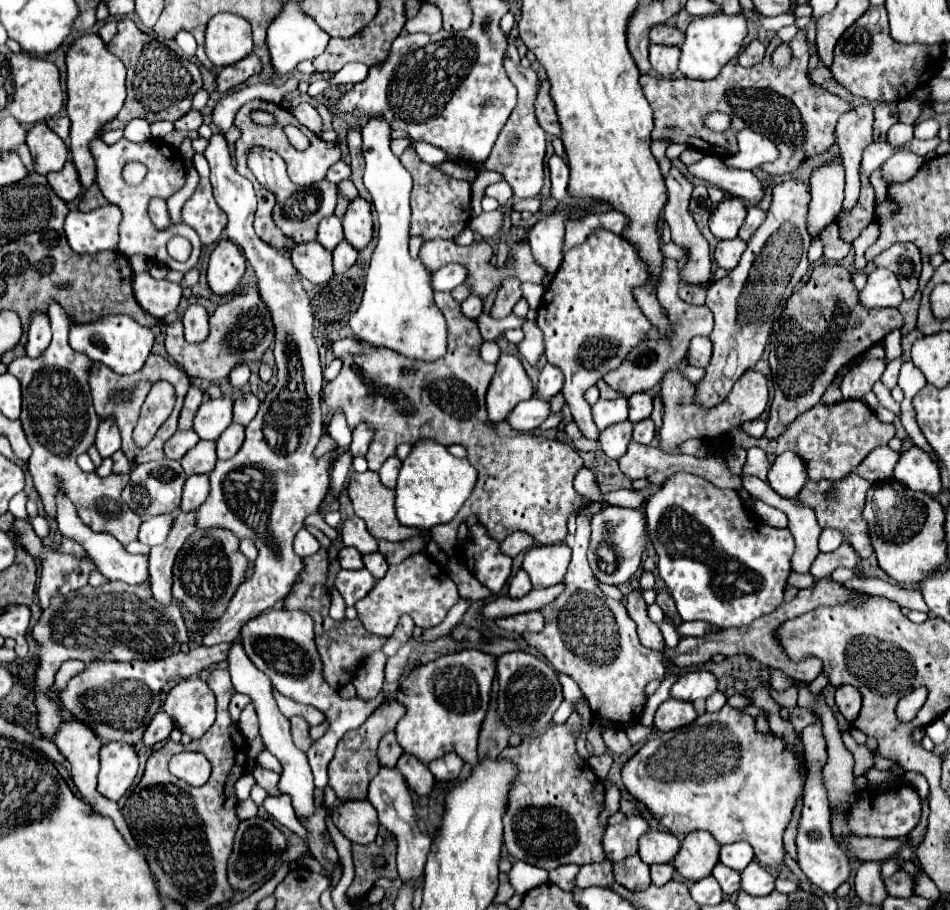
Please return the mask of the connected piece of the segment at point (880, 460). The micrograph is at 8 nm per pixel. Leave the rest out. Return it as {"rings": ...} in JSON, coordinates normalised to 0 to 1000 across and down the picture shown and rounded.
{"rings":[[[923,491],[908,504],[908,509],[900,515],[900,520],[917,531],[929,531],[940,524],[940,513],[946,507],[948,498],[938,496],[936,491]]]}

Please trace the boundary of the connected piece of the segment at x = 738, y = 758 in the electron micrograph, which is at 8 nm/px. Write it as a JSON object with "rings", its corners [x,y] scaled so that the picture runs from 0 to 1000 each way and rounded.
{"rings":[[[761,777],[755,784],[742,784],[719,801],[681,812],[673,827],[654,845],[660,869],[679,882],[696,907],[700,907],[708,918],[719,922],[727,913],[742,911],[759,929],[786,924],[793,929],[797,946],[812,955],[818,955],[824,948],[824,915],[833,904],[833,893],[839,880],[845,876],[849,852],[847,830],[835,827],[826,812],[814,803],[799,805],[791,786],[769,777]]]}

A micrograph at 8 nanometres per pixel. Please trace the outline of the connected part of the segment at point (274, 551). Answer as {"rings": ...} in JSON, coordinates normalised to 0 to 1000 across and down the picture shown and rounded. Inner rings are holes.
{"rings":[[[224,146],[214,170],[222,181],[226,221],[241,238],[237,254],[241,263],[256,274],[256,280],[268,298],[271,320],[285,342],[292,399],[289,427],[279,436],[273,454],[260,467],[258,487],[252,498],[241,507],[228,507],[226,515],[220,520],[222,544],[207,562],[207,581],[239,581],[252,592],[264,592],[273,605],[266,621],[266,632],[252,643],[235,680],[231,680],[224,693],[214,700],[214,709],[222,711],[226,707],[247,702],[260,682],[287,669],[304,654],[321,623],[319,614],[308,605],[308,590],[319,579],[321,568],[336,562],[336,555],[346,537],[346,515],[353,511],[357,500],[353,496],[336,504],[329,500],[334,482],[338,480],[340,410],[336,384],[329,370],[329,340],[317,313],[317,302],[308,293],[306,282],[296,280],[268,258],[268,210],[264,199],[247,188],[237,151],[233,146]],[[262,515],[273,515],[275,520],[264,520]]]}

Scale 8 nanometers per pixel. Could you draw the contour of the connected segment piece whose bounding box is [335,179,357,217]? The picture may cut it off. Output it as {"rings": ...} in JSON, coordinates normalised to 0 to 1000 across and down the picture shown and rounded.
{"rings":[[[365,197],[361,201],[357,201],[357,223],[355,223],[355,230],[353,230],[353,236],[355,238],[361,238],[363,232],[365,232],[365,225],[376,219],[376,208],[374,203]]]}

